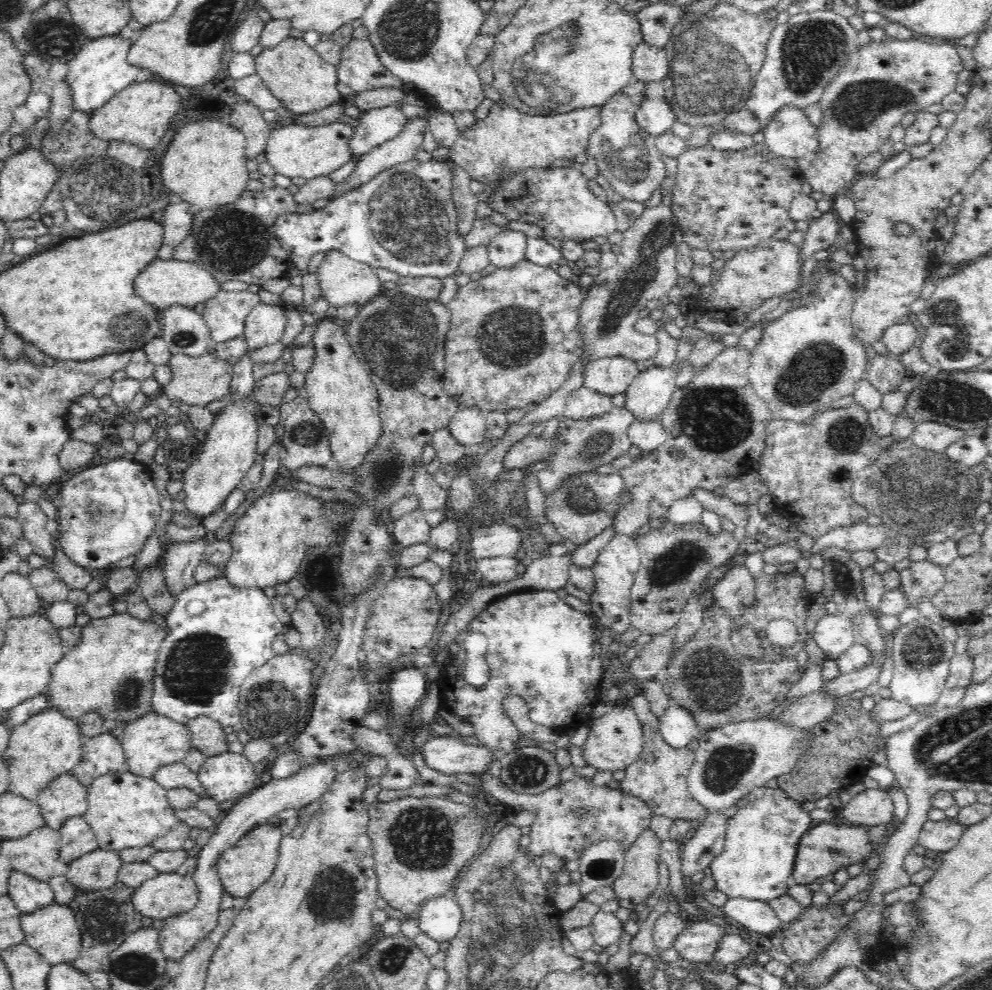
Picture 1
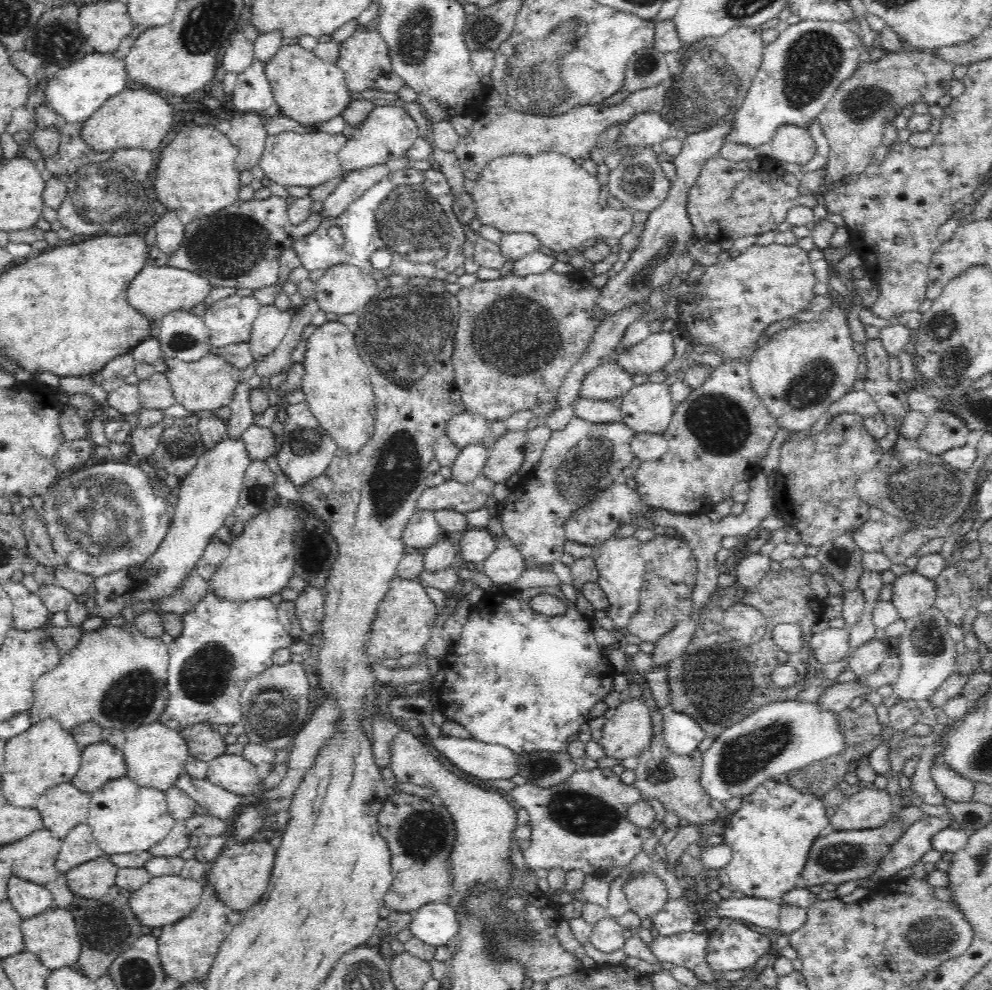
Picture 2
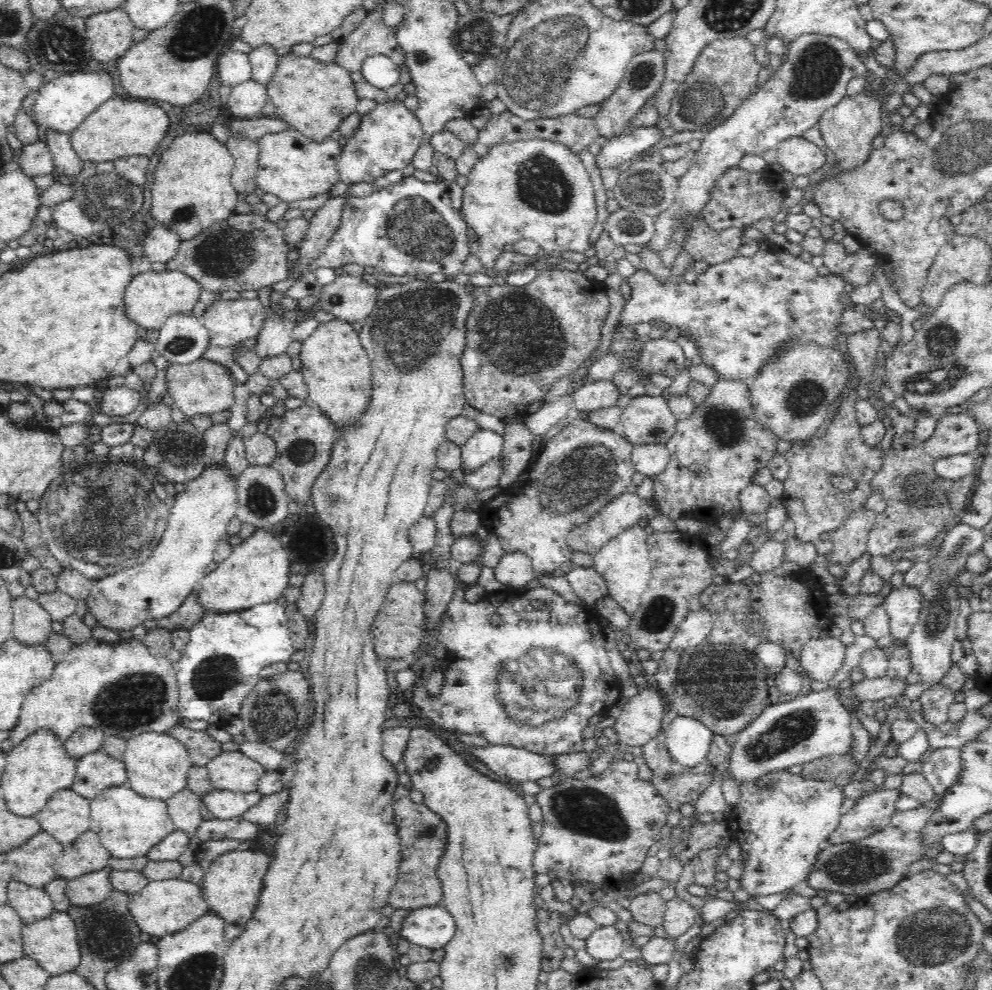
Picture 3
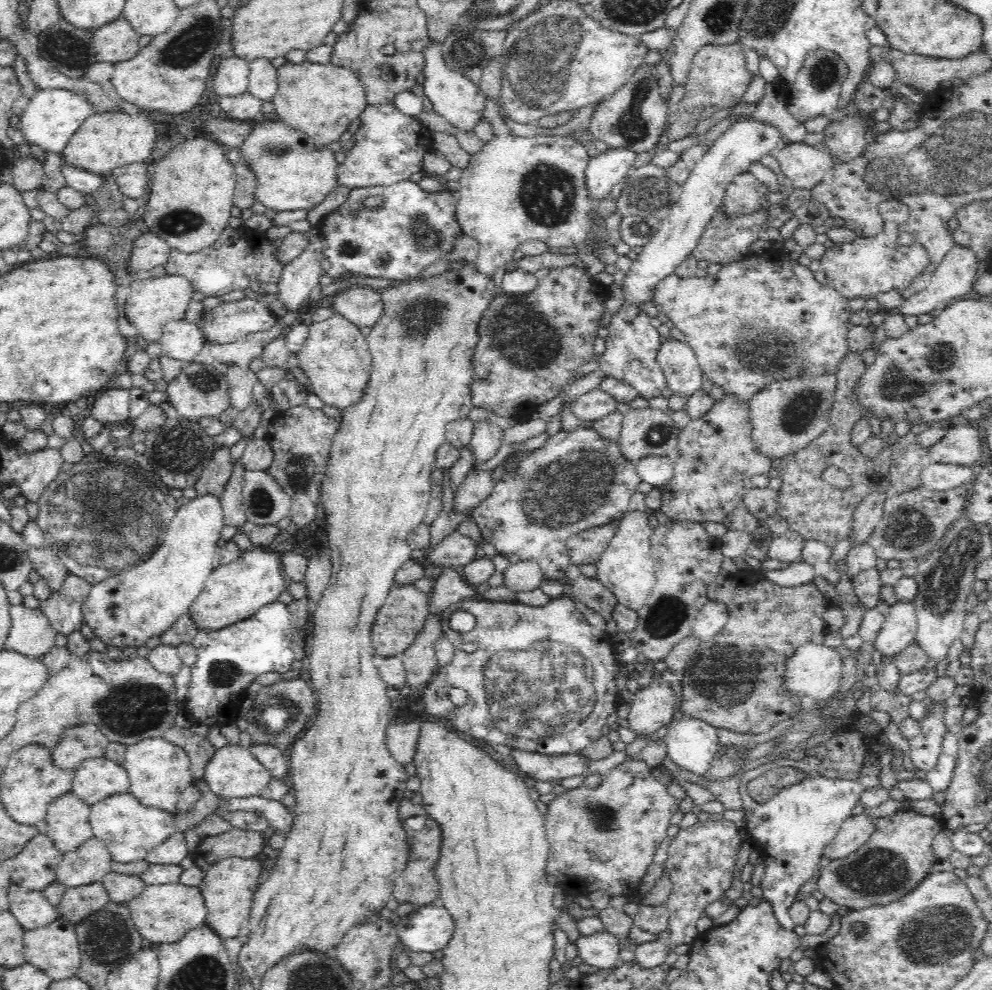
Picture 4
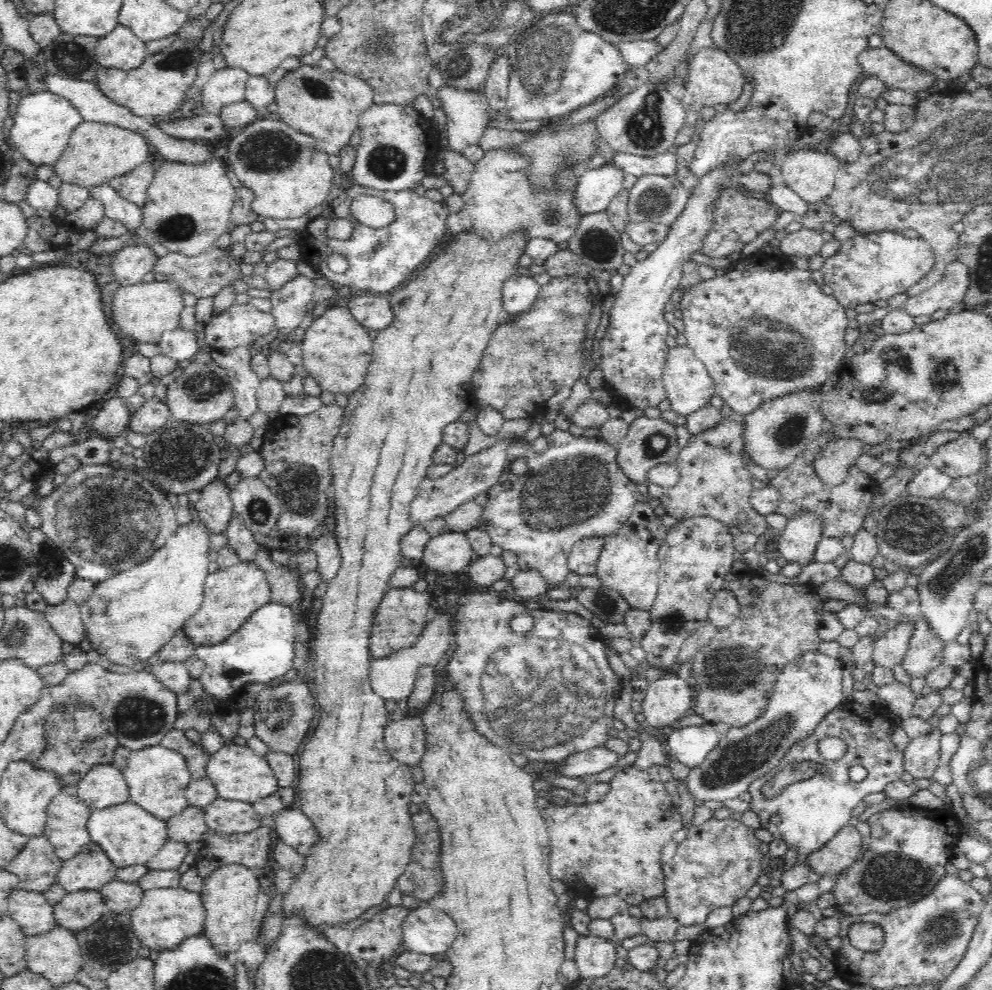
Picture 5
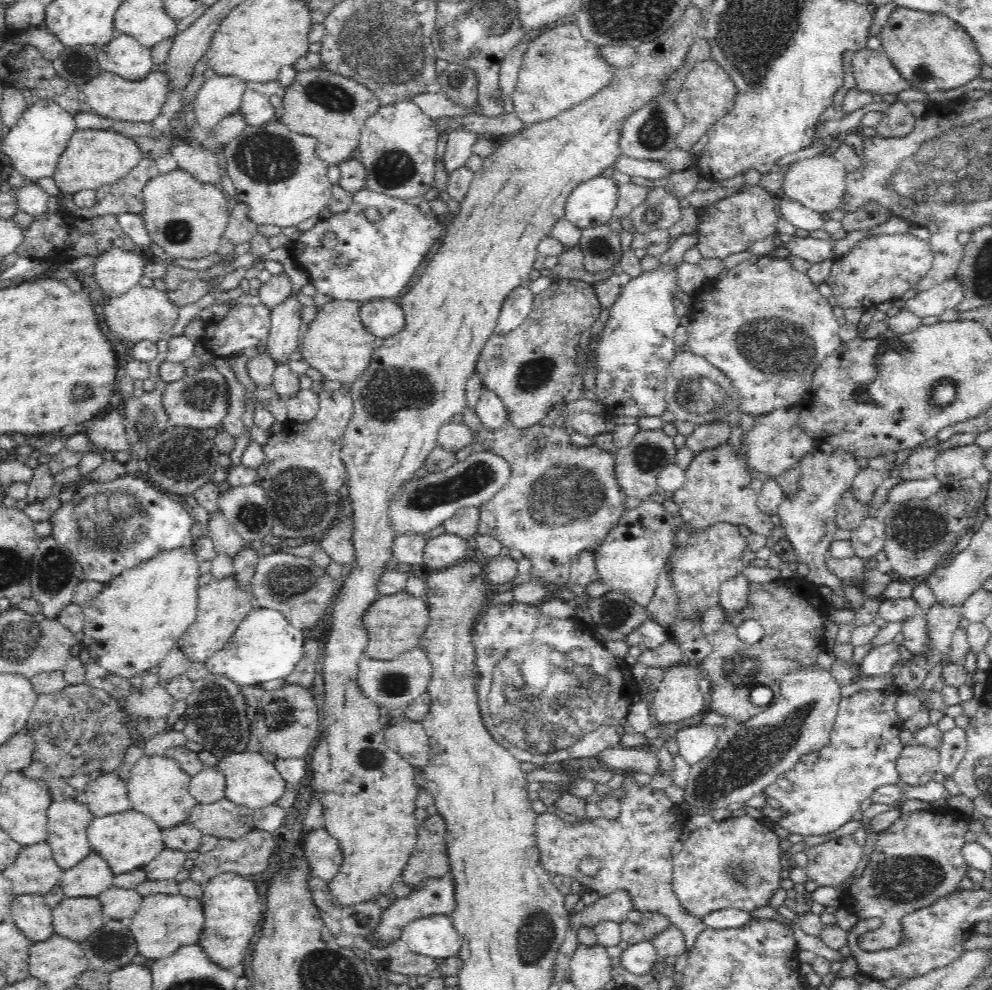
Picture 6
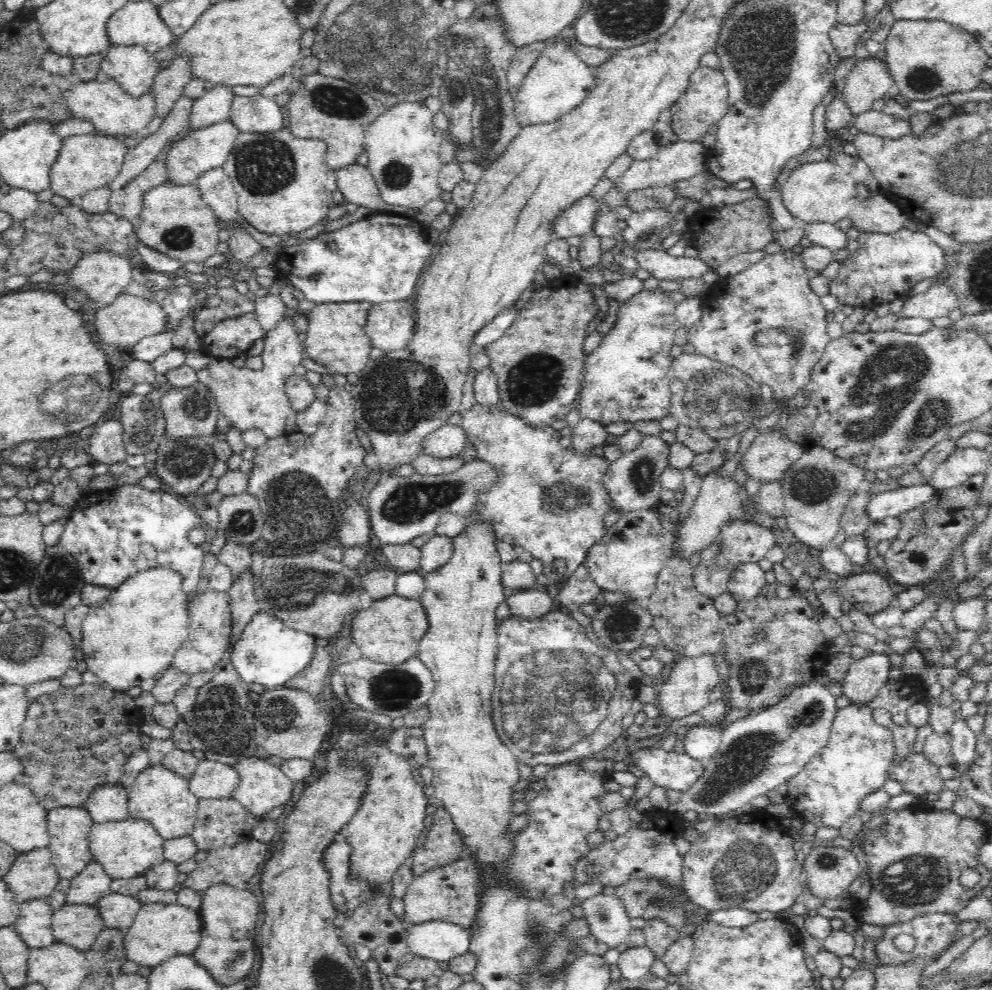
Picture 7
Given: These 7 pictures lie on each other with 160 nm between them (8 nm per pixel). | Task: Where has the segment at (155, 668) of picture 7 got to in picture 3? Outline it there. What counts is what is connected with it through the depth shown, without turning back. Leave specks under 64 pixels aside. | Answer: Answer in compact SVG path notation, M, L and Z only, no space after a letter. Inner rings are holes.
M216 467L204 470L202 476L193 482L185 484L184 492L176 494L174 506L171 507L167 526L158 546L152 551L152 556L142 564L123 569L117 574L95 580L92 590L86 599L87 611L96 618L97 625L103 626L112 632L130 632L144 622L170 618L174 612L184 604L186 598L192 595L200 586L206 575L206 567L213 560L216 546L226 533L226 526L237 514L238 495L237 483L228 477L225 467Z

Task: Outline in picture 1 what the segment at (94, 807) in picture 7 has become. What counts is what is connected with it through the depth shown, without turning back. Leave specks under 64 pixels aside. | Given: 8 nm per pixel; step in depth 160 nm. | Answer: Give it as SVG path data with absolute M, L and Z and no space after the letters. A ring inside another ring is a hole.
M103 732L93 738L84 737L82 760L71 772L84 787L90 786L99 776L118 772L126 767L127 758L121 741Z

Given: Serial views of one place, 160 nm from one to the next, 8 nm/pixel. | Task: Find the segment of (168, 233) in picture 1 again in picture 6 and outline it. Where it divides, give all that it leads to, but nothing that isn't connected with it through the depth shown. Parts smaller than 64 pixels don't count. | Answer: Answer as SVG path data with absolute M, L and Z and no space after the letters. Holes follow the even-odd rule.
M122 248L97 256L93 265L95 284L108 299L126 294L139 284L148 258Z

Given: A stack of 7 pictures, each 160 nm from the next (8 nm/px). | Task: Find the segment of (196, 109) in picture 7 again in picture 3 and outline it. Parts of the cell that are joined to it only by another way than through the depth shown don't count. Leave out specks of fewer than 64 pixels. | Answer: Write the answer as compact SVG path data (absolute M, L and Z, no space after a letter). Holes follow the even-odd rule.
M229 47L218 59L218 76L222 86L236 89L252 78L252 65L249 54L231 50Z

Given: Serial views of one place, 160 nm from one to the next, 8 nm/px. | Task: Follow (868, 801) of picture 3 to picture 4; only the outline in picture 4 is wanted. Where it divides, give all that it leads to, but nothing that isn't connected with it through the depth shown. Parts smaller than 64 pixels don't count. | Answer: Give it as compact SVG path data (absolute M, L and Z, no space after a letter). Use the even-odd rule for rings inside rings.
M868 814L851 815L846 819L838 834L823 848L822 856L828 860L842 860L858 851L866 844L871 832L874 832L873 820Z

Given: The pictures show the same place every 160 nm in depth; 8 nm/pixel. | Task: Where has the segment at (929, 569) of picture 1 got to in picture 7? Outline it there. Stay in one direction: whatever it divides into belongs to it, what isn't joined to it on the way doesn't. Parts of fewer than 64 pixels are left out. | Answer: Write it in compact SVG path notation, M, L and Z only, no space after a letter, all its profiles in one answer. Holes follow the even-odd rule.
M883 651L853 661L842 683L848 702L870 704L888 682L891 667L890 659Z

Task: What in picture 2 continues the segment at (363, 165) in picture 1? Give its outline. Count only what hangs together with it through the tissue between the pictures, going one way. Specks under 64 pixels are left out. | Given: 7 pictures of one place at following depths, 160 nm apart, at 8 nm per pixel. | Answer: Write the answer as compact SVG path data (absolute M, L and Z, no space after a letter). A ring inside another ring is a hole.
M402 156L397 162L372 166L368 170L344 174L342 182L323 201L322 210L319 212L322 221L328 218L338 218L346 208L358 197L361 197L372 185L380 182L392 172L408 167L408 160Z

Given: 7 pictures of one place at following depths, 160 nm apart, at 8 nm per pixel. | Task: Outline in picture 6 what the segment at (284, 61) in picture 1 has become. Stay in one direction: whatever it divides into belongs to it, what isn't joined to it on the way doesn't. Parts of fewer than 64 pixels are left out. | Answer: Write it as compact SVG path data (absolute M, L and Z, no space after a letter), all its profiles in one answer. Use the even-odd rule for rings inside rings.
M325 68L297 72L293 86L285 92L283 101L284 123L292 132L318 139L316 152L326 164L342 164L352 157L360 144L364 123L381 107L379 99L367 87L347 76L335 75Z

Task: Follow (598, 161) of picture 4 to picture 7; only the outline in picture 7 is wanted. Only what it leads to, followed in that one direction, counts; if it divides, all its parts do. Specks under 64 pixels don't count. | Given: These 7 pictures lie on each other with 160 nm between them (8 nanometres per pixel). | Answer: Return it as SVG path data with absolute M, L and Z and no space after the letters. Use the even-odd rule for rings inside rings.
M589 195L573 202L572 206L569 206L552 221L552 238L585 238L593 234L595 214L605 209L601 201Z

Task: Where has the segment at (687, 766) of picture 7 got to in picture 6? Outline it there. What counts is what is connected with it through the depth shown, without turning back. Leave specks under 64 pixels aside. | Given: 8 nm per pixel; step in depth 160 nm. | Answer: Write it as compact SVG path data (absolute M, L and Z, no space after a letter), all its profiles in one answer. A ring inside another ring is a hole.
M647 747L610 748L597 756L598 762L607 769L618 768L628 773L642 772L656 776L660 772L660 760L653 750Z

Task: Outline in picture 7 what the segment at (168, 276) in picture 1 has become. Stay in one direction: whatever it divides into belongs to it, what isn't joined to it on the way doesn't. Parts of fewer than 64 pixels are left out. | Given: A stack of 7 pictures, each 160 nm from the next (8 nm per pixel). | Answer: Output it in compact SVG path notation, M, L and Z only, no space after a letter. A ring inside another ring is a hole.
M123 292L119 294L112 304L98 309L94 317L94 330L98 338L116 348L124 346L134 346L145 336L157 335L165 330L166 315L163 314L160 303L140 296L134 296Z

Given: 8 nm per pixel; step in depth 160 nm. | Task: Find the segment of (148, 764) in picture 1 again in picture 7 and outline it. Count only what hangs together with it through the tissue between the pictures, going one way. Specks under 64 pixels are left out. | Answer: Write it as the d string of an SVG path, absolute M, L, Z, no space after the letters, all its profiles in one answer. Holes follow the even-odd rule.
M160 763L148 766L144 772L140 772L130 789L127 805L130 817L149 822L164 840L172 840L194 834L194 826L198 820L198 799L190 791L189 780L164 768Z

